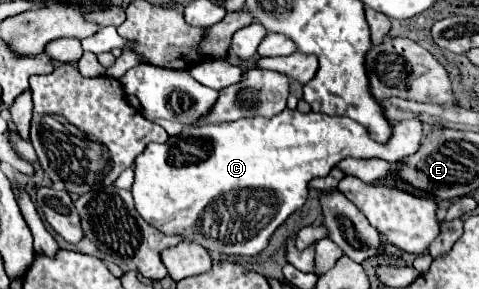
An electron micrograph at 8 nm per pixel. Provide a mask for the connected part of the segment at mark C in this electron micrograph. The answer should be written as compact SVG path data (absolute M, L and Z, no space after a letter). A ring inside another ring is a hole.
M284 110L274 118L240 118L238 122L224 122L218 126L190 126L182 134L170 138L164 144L152 142L142 156L136 158L136 180L132 186L136 210L140 216L162 230L164 234L184 234L186 240L198 242L218 254L254 256L262 252L274 234L274 230L308 198L308 184L312 178L330 174L330 170L344 158L382 158L396 162L404 156L412 156L420 148L422 122L420 118L390 122L392 136L386 144L370 138L362 124L350 118L328 116L320 112L302 114L298 110Z

